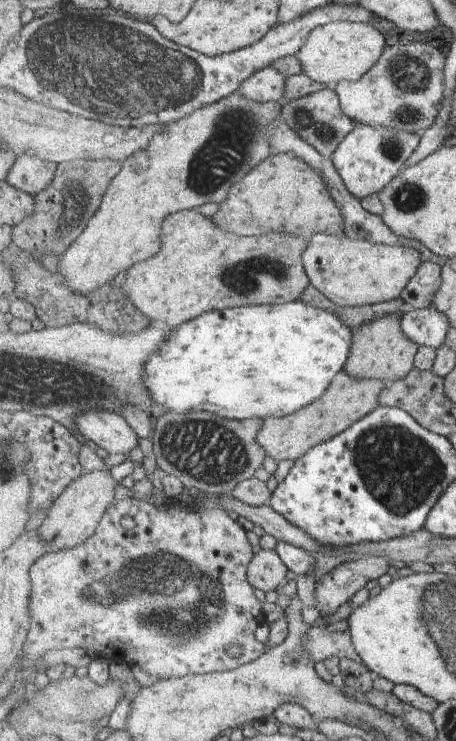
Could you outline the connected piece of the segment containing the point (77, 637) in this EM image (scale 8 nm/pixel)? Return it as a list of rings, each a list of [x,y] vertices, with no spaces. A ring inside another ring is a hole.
[[[123,499],[116,500],[106,516],[100,522],[97,532],[88,538],[82,545],[70,549],[61,549],[52,553],[47,552],[43,558],[39,558],[31,570],[31,580],[33,580],[33,598],[31,598],[31,634],[29,634],[29,644],[33,646],[31,650],[35,652],[25,652],[27,658],[23,660],[25,666],[31,662],[40,660],[41,655],[51,648],[82,648],[93,656],[125,663],[129,666],[137,666],[143,672],[155,680],[165,680],[170,678],[181,678],[187,675],[204,675],[217,671],[225,672],[238,669],[240,666],[253,662],[263,656],[267,649],[265,643],[259,642],[259,626],[267,622],[264,604],[255,596],[255,587],[250,583],[248,570],[258,549],[249,542],[247,531],[239,522],[229,516],[229,512],[221,507],[204,506],[201,509],[191,508],[186,504],[165,506],[153,506],[143,499]],[[231,644],[239,644],[242,654],[234,658],[229,656],[227,650],[231,650]]]

